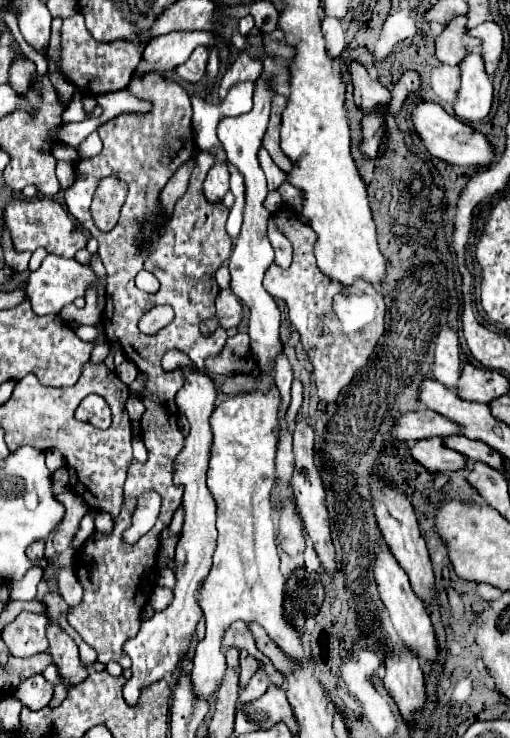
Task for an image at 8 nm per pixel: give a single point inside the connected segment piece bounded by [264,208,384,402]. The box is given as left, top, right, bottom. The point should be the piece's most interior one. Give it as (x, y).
(339, 326)

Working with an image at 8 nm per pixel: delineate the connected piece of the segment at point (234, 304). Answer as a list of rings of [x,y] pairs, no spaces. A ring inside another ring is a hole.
[[[228,288],[228,290],[222,290],[216,298],[216,316],[210,318],[210,320],[204,320],[200,332],[204,336],[216,332],[218,326],[222,326],[224,330],[232,328],[232,326],[238,326],[242,320],[242,306],[240,306],[240,300],[236,298],[236,294]]]

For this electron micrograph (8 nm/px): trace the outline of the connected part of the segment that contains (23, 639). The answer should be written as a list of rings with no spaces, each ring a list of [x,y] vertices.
[[[20,612],[16,620],[2,630],[2,640],[8,646],[10,656],[28,658],[46,652],[48,650],[46,626],[48,618],[44,614]]]

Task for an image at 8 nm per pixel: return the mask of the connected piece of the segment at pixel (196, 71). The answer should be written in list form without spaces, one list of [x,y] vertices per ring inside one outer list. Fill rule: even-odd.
[[[198,46],[192,56],[180,64],[174,72],[184,78],[186,82],[198,82],[202,76],[204,76],[204,70],[206,70],[206,62],[208,62],[208,48],[204,46]]]

